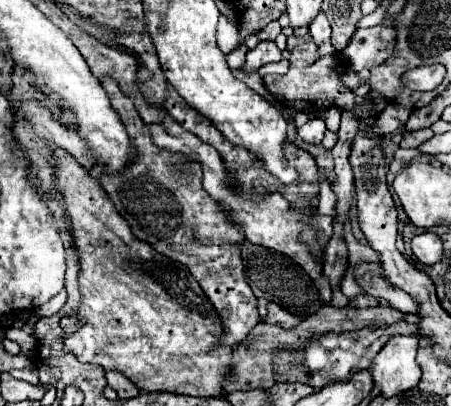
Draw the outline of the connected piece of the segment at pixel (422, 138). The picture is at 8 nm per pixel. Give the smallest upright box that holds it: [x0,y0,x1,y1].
[400,128,434,148]

